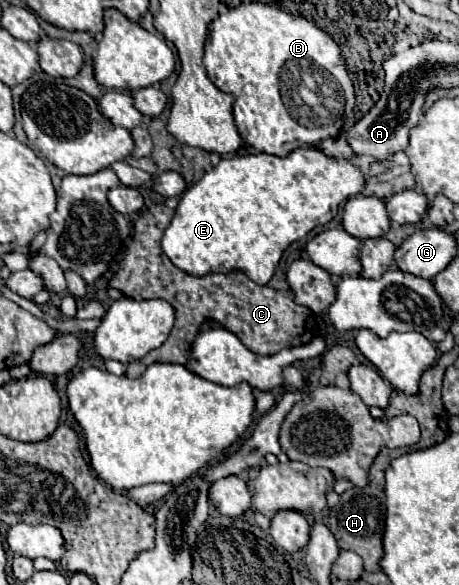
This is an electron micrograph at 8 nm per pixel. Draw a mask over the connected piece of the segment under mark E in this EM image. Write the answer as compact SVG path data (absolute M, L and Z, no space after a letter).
M315 146L297 148L285 158L271 154L223 158L213 170L205 172L199 182L181 194L175 216L163 234L163 252L177 268L191 276L241 270L253 282L267 284L275 274L283 250L291 242L307 236L315 226L329 224L337 216L339 204L361 194L365 182L367 174L351 158L333 158Z

